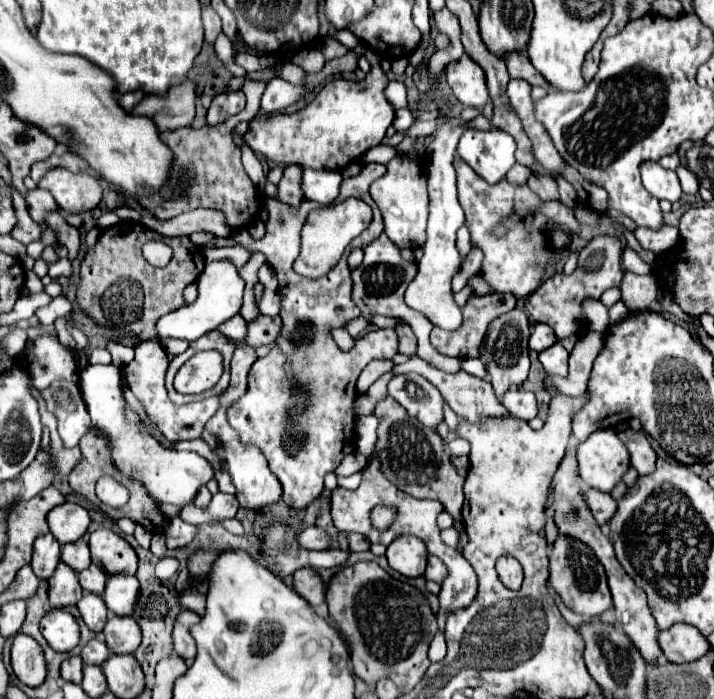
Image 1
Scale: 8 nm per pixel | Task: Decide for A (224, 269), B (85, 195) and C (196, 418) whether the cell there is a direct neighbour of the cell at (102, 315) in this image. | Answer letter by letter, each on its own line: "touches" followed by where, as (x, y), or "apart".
A: touches (166, 314)
B: apart
C: touches (151, 339)

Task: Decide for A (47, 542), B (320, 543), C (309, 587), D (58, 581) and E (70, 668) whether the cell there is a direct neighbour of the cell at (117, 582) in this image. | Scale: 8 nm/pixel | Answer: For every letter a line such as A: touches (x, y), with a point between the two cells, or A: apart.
A: apart
B: apart
C: apart
D: apart
E: apart

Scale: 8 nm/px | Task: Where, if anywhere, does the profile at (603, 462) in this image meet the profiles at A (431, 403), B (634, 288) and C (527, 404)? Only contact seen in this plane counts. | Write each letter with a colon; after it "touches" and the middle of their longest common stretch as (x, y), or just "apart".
A: apart
B: apart
C: apart

